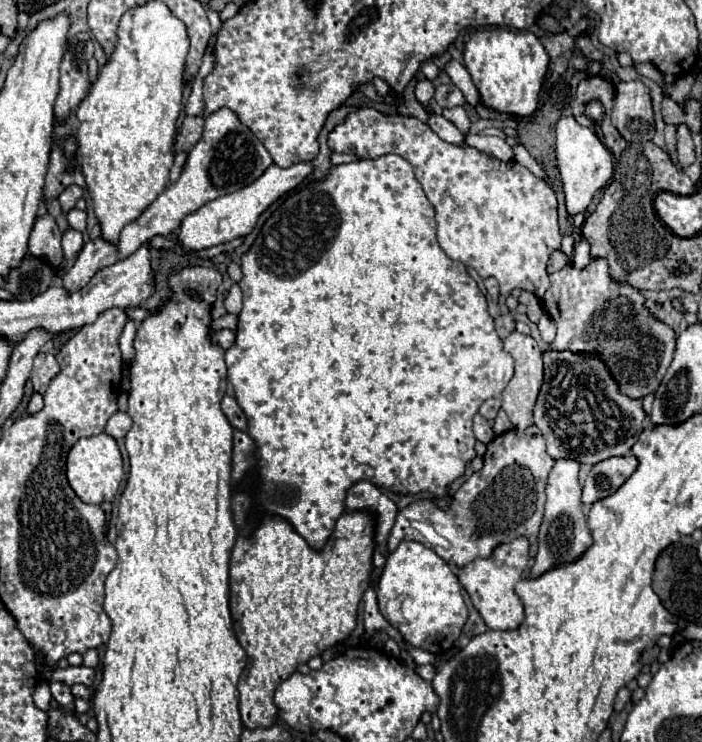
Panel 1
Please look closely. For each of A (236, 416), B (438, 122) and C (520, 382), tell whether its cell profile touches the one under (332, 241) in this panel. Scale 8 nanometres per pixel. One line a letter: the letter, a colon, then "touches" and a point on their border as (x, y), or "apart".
A: touches (242, 410)
B: apart
C: touches (513, 367)

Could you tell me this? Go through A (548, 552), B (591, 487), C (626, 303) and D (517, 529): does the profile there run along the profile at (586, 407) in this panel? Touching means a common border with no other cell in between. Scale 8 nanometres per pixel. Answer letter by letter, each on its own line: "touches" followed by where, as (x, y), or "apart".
A: touches (569, 457)
B: touches (610, 456)
C: touches (605, 369)
D: touches (545, 441)

